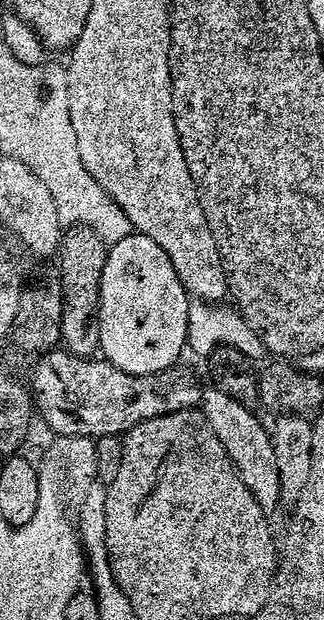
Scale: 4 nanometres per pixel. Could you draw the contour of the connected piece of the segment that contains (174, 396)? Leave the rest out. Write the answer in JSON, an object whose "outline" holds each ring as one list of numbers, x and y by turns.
{"outline":[[65,349,50,351,35,363,38,364,34,367,32,394,36,411,58,437,95,441,110,439,113,435,125,437,132,429,136,429,141,423,147,423,149,419,194,409,203,402,203,388,198,388,197,381,186,371,168,370,159,375,129,375,101,358,81,359]]}

